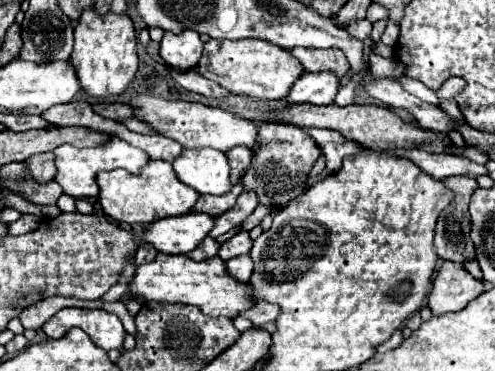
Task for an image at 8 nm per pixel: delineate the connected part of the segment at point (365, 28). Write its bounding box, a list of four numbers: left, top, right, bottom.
[342,20,372,40]

